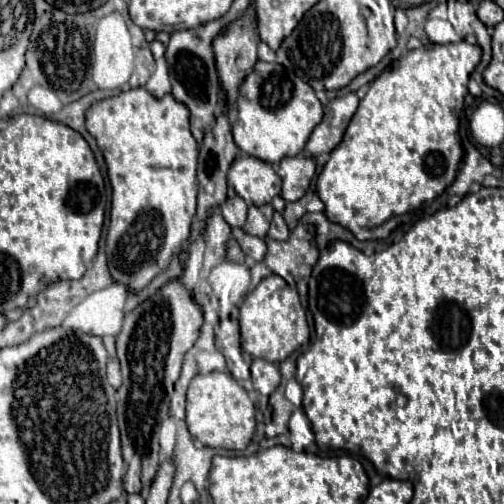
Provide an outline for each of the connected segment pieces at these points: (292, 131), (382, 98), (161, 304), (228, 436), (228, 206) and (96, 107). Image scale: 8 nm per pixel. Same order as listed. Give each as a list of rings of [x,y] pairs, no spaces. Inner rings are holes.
[[[258,60],[256,68],[244,78],[236,110],[236,122],[232,126],[236,146],[248,156],[268,164],[280,162],[286,156],[298,156],[324,116],[324,108],[308,82],[280,64],[262,60]]]
[[[464,40],[446,46],[420,46],[418,50],[408,50],[404,56],[400,56],[400,60],[396,60],[370,84],[366,96],[360,100],[360,106],[346,128],[344,140],[336,146],[336,150],[332,150],[330,160],[326,162],[316,182],[316,192],[326,206],[324,214],[330,222],[342,224],[360,241],[383,240],[398,227],[398,220],[392,216],[416,210],[420,204],[444,194],[444,190],[454,182],[464,156],[456,136],[460,124],[456,114],[460,114],[460,110],[464,108],[469,77],[479,64],[481,56],[479,46],[468,46],[468,42]],[[363,218],[368,218],[366,226],[356,222]]]
[[[172,278],[152,298],[140,302],[124,316],[124,326],[116,336],[118,360],[122,366],[122,386],[118,400],[118,426],[122,434],[122,454],[128,464],[124,476],[126,492],[140,492],[146,496],[158,470],[158,434],[162,418],[168,414],[170,398],[166,388],[174,386],[180,376],[184,354],[194,346],[204,324],[202,306],[196,294],[190,292],[182,278]]]
[[[210,372],[192,378],[188,386],[186,424],[192,438],[200,440],[204,446],[224,448],[224,450],[244,450],[250,444],[256,428],[254,414],[256,408],[248,392],[230,374]]]
[[[236,196],[232,200],[226,200],[224,206],[220,206],[220,212],[222,212],[224,220],[230,224],[230,228],[242,228],[246,222],[248,206],[240,196]]]
[[[134,88],[130,92],[120,92],[116,96],[94,102],[86,110],[86,128],[96,138],[104,154],[108,164],[108,178],[112,184],[110,226],[106,238],[108,268],[116,282],[124,282],[134,292],[138,292],[156,274],[160,274],[172,260],[174,252],[184,246],[190,234],[190,222],[196,214],[198,144],[190,132],[188,106],[176,102],[172,94],[156,98],[146,88]]]

